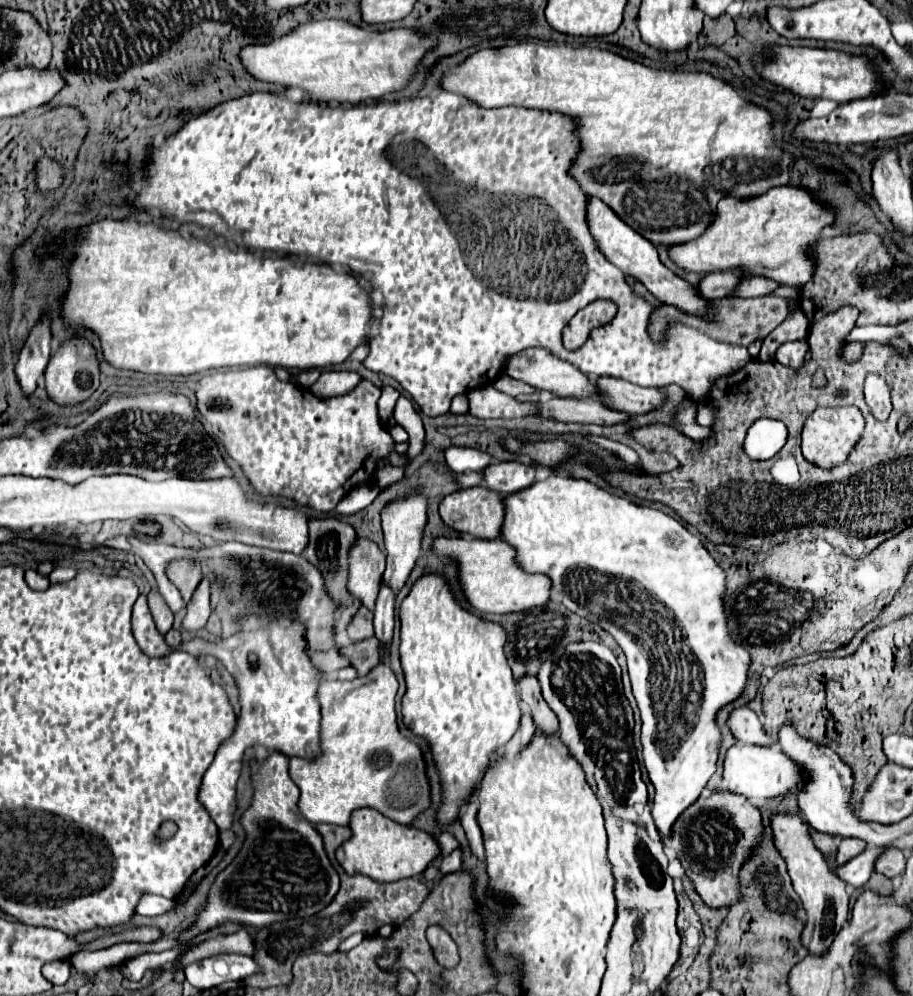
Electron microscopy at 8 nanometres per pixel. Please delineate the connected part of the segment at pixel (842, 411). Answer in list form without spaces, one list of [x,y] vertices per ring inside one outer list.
[[[842,406],[842,408],[816,408],[812,416],[808,416],[802,432],[802,454],[818,464],[818,466],[834,466],[842,464],[854,444],[858,442],[858,436],[862,434],[864,428],[864,418],[854,406]]]

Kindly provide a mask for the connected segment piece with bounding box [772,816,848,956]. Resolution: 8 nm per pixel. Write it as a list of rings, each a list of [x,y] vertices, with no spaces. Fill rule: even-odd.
[[[772,816],[774,838],[778,842],[778,852],[784,856],[788,864],[788,874],[792,878],[792,886],[802,900],[802,906],[808,914],[808,922],[800,934],[800,944],[814,956],[822,956],[834,942],[834,936],[840,932],[848,918],[848,894],[846,884],[838,880],[822,854],[814,848],[808,826],[798,816]],[[836,914],[836,916],[834,916]]]

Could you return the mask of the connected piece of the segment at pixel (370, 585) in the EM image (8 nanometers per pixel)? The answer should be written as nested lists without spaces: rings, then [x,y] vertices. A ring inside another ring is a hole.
[[[356,540],[350,552],[348,590],[368,610],[374,610],[384,574],[384,552],[372,540]]]

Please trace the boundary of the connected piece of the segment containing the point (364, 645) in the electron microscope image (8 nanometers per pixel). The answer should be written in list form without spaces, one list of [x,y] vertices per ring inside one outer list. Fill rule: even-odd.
[[[366,638],[354,644],[348,644],[344,648],[340,648],[342,656],[346,656],[350,660],[350,666],[356,668],[358,676],[366,676],[366,672],[378,664],[378,640],[374,638]]]

